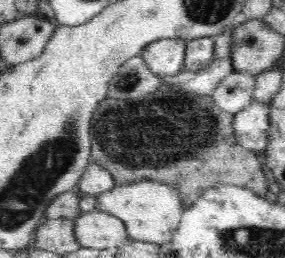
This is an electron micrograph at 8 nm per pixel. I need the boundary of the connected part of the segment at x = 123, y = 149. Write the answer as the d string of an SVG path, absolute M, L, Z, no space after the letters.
M162 86L164 91L124 101L119 95L103 99L90 119L90 151L92 162L107 169L117 185L126 185L140 179L164 181L182 193L182 203L192 205L206 189L220 185L246 187L263 197L268 193L268 181L262 169L261 154L242 149L232 131L235 114L226 112L214 103L211 93L194 94Z

